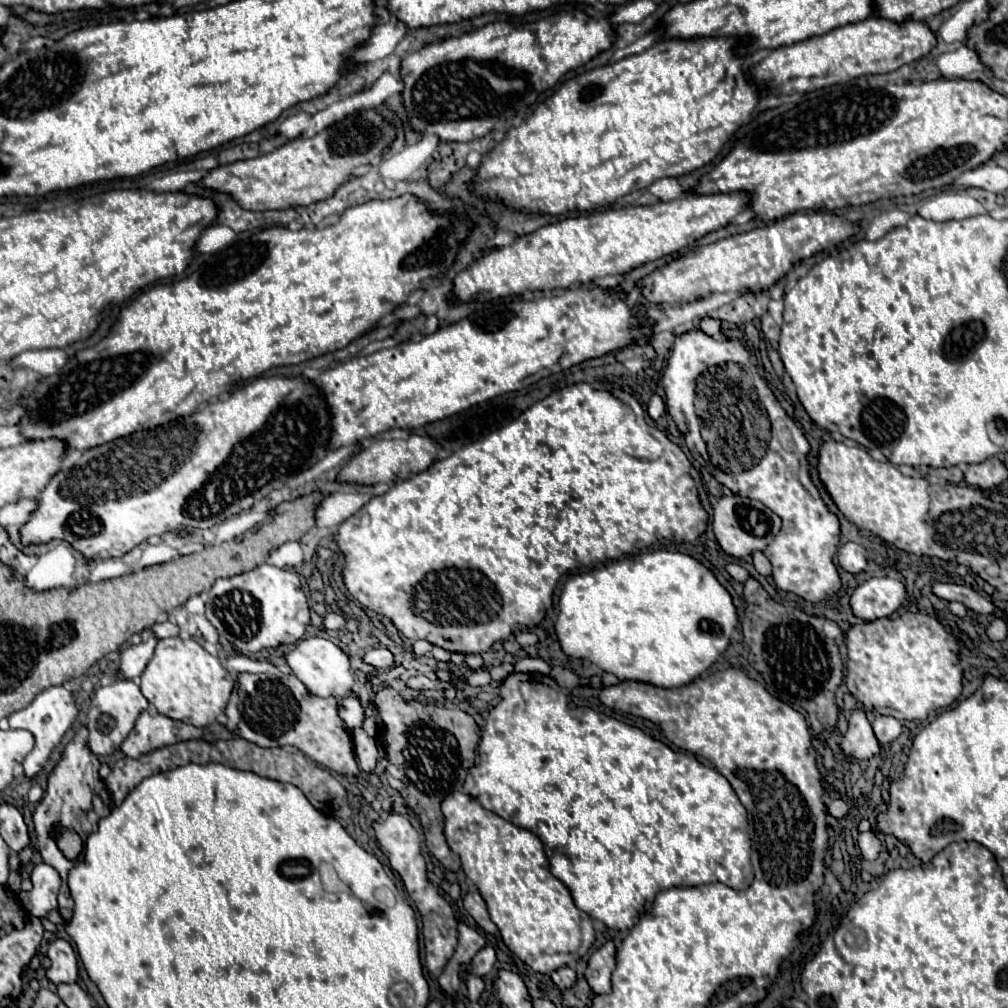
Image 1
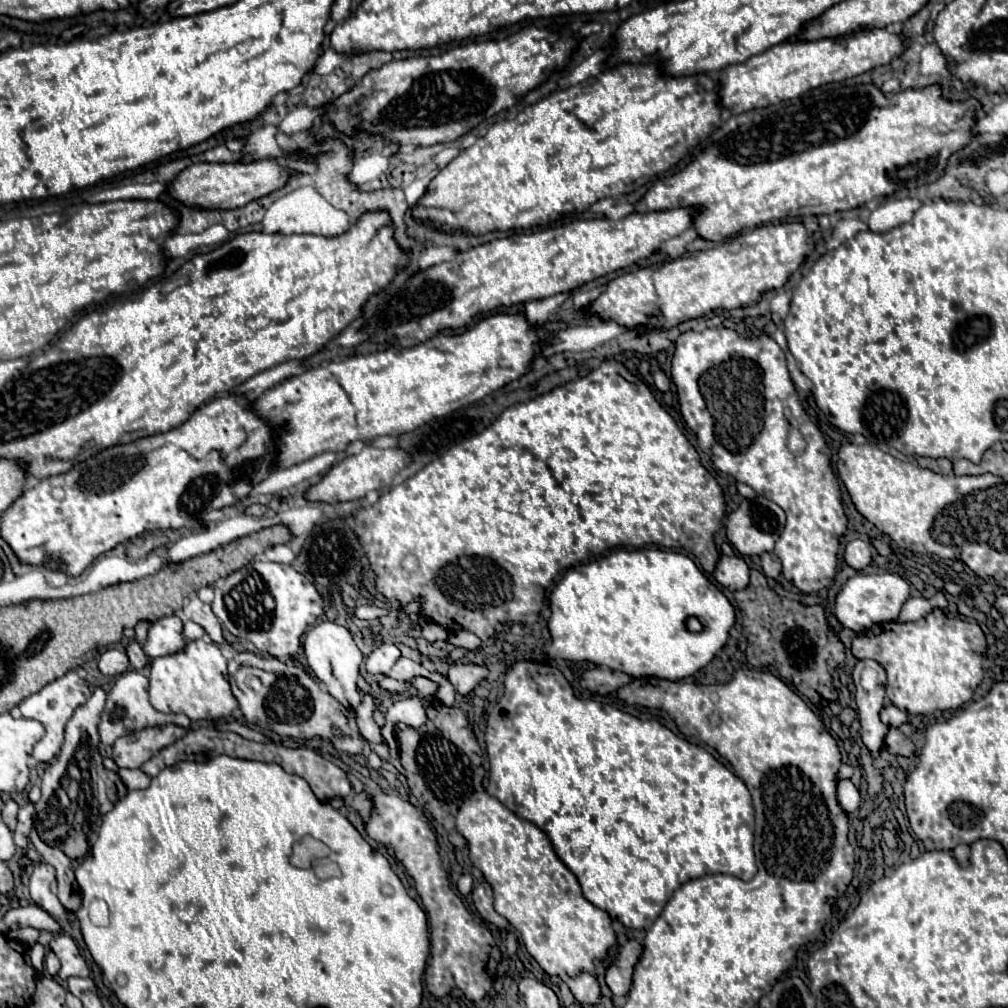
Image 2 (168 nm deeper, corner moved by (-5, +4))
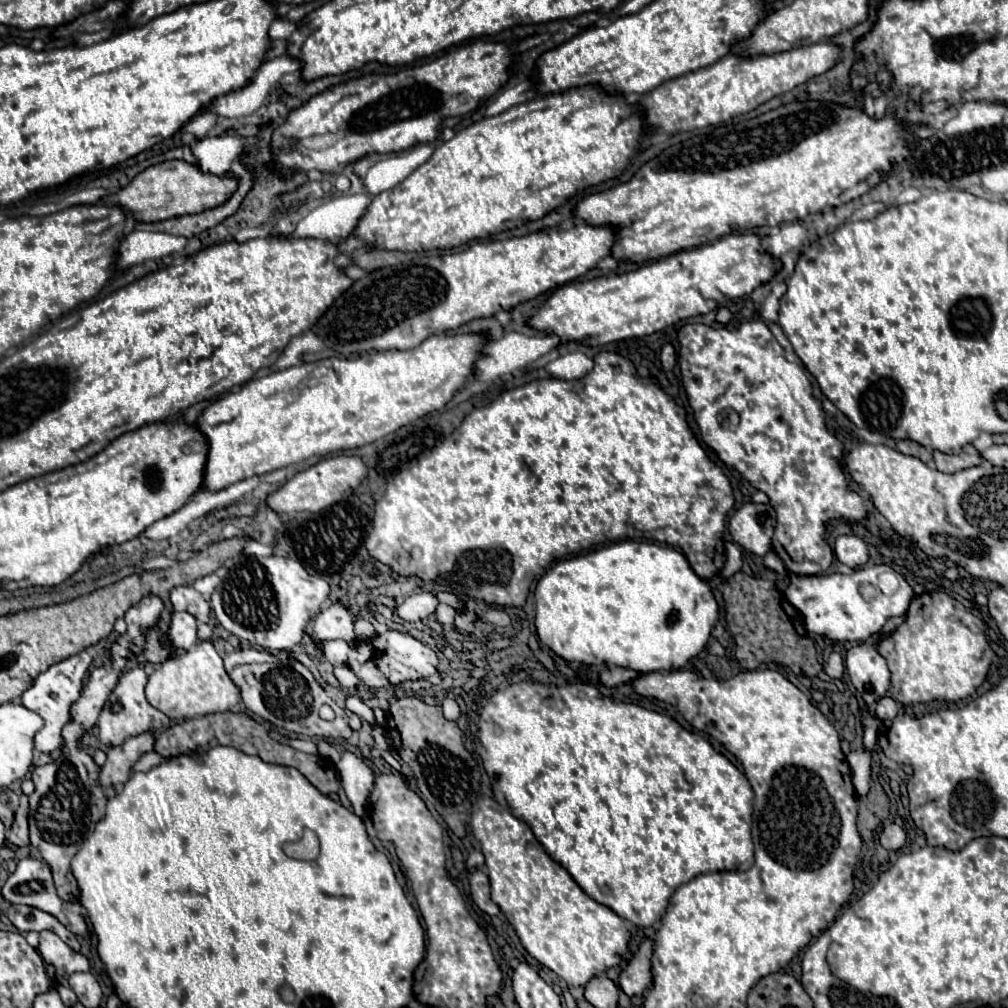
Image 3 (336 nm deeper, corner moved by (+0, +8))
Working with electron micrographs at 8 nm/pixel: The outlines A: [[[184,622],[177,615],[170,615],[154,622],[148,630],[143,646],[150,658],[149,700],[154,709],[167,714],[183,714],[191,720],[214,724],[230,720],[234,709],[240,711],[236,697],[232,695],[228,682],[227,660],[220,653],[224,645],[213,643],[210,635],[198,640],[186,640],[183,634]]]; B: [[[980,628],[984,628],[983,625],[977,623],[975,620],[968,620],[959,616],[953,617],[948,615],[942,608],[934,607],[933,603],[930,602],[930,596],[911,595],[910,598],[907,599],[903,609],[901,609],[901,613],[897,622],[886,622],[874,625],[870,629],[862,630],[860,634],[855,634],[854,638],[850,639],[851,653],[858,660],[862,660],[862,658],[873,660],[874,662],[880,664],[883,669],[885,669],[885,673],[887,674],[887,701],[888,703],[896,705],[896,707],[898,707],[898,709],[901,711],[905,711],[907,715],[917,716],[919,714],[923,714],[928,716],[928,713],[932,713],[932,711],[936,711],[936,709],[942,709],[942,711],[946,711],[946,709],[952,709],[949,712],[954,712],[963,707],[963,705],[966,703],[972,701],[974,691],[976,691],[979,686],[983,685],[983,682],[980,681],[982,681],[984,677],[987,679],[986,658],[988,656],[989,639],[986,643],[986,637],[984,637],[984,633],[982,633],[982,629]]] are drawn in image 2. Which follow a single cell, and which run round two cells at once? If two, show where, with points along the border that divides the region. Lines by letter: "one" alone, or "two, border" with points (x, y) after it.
A: two, border (187, 640), (184, 650), (158, 656), (150, 660)
B: two, border (933, 606), (917, 620), (897, 622)

